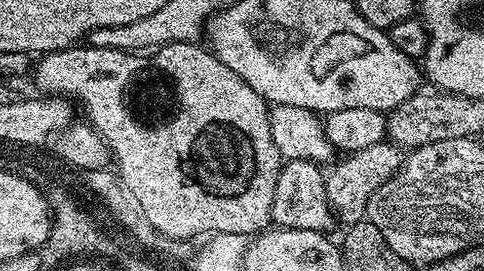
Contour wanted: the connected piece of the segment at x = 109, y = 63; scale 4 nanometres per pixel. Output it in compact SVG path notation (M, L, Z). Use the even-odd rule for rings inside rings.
M181 41L171 45L159 45L153 51L127 51L124 49L101 49L92 44L78 43L68 49L57 49L51 53L41 54L37 58L38 66L34 69L34 85L42 95L65 95L73 99L86 112L85 120L97 133L106 140L110 149L113 164L118 164L118 173L122 176L122 185L127 194L137 205L137 210L149 214L153 221L153 229L165 229L175 236L182 236L189 229L199 230L203 235L216 233L235 233L249 238L269 230L272 225L272 199L276 195L276 179L280 175L284 159L272 143L270 130L271 106L240 75L236 75L230 67L224 67L209 48L192 41ZM182 216L198 217L186 222Z

